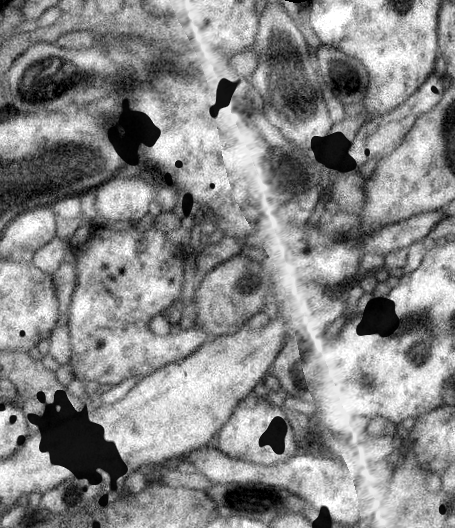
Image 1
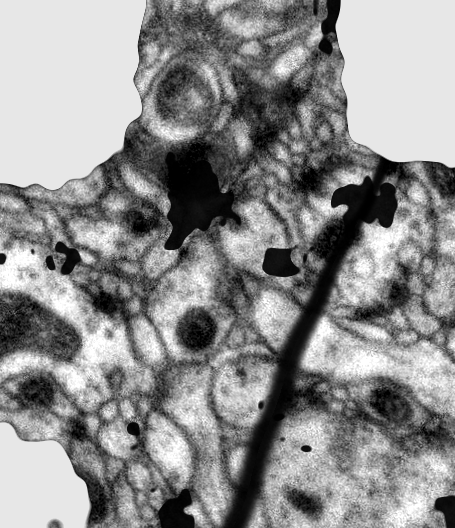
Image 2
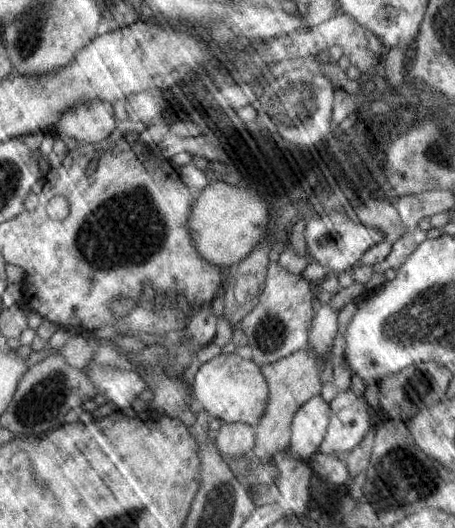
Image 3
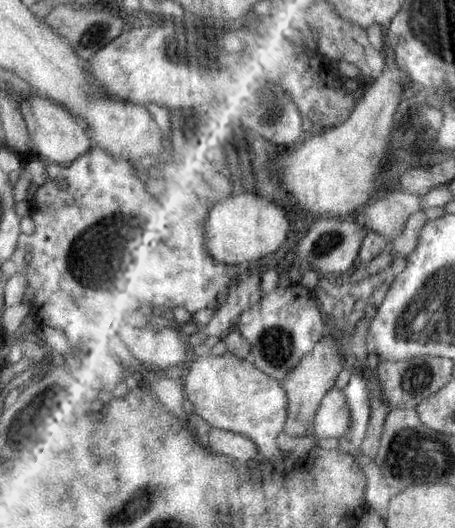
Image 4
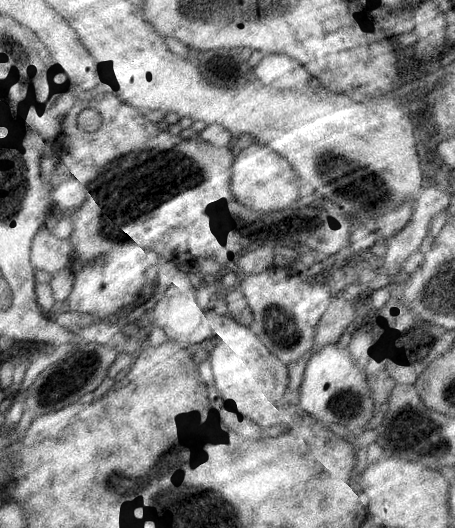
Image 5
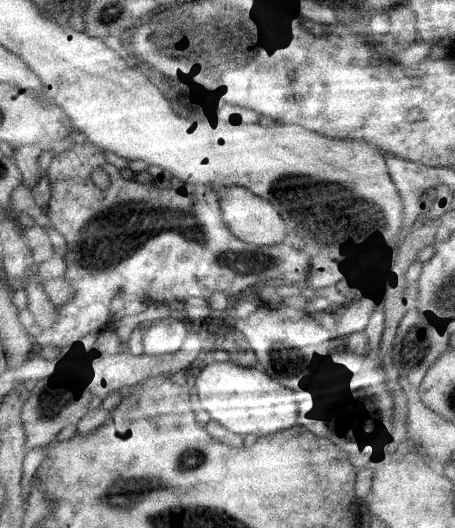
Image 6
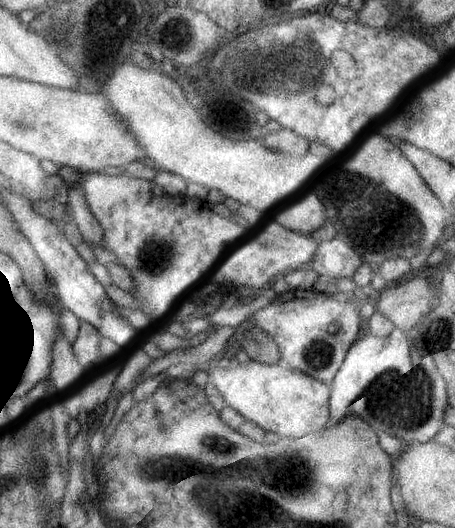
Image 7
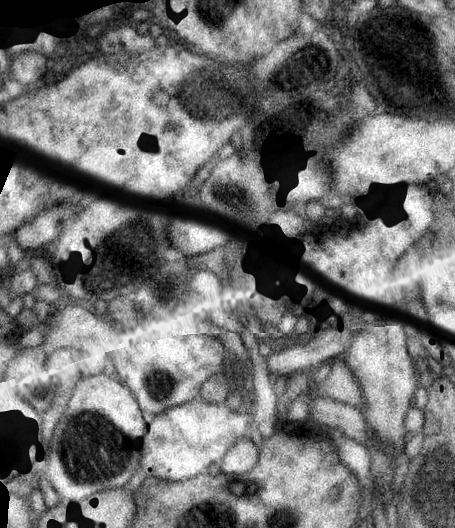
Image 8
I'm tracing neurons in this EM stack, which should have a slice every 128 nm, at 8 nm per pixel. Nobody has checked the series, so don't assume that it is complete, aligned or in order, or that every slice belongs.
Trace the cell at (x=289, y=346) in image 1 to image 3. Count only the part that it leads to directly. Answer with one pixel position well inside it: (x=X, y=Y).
(x=280, y=324)

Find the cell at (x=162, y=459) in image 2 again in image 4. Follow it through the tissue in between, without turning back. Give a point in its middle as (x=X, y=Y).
(x=332, y=420)

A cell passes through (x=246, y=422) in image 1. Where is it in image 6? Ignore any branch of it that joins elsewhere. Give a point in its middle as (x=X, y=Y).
(x=245, y=400)

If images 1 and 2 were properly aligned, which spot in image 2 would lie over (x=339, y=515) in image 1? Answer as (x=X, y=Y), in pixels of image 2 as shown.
(x=178, y=468)

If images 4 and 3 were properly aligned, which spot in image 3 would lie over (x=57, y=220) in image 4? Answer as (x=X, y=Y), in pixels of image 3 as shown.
(x=67, y=200)

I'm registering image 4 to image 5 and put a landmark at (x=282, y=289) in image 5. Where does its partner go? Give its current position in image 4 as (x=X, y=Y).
(x=281, y=321)

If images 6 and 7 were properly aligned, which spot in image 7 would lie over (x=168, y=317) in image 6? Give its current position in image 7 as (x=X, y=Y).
(x=189, y=315)

